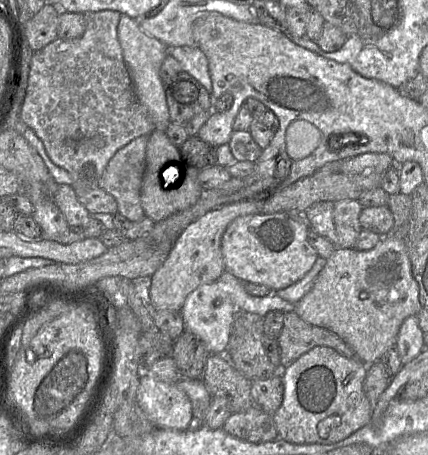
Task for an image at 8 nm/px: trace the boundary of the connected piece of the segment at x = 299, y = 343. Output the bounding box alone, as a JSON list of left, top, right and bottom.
[277,311,357,368]

